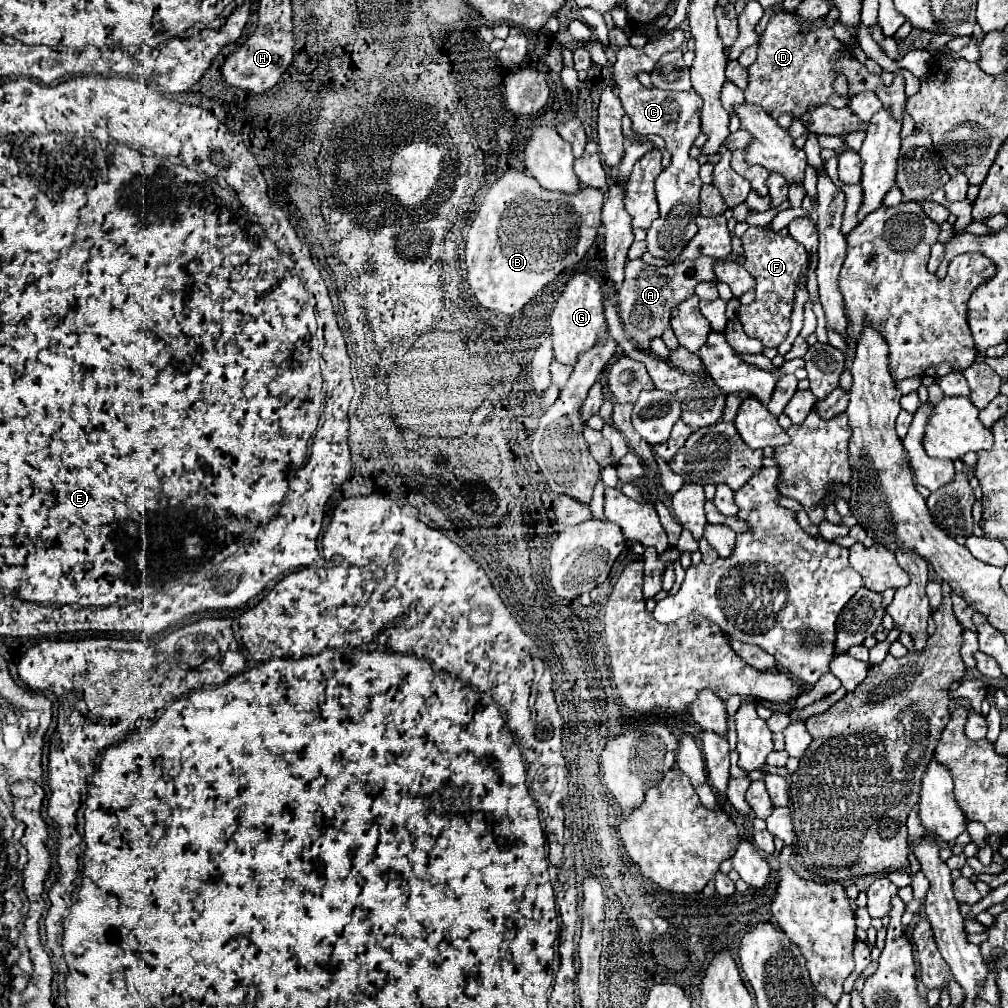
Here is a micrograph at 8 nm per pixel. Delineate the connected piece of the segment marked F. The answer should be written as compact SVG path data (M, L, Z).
M750 226L742 236L742 248L746 254L744 266L756 278L756 300L740 308L738 320L750 338L758 338L766 348L778 348L790 330L790 314L794 306L794 288L798 276L808 270L808 254L800 242L796 242L784 228L780 232L766 226Z

